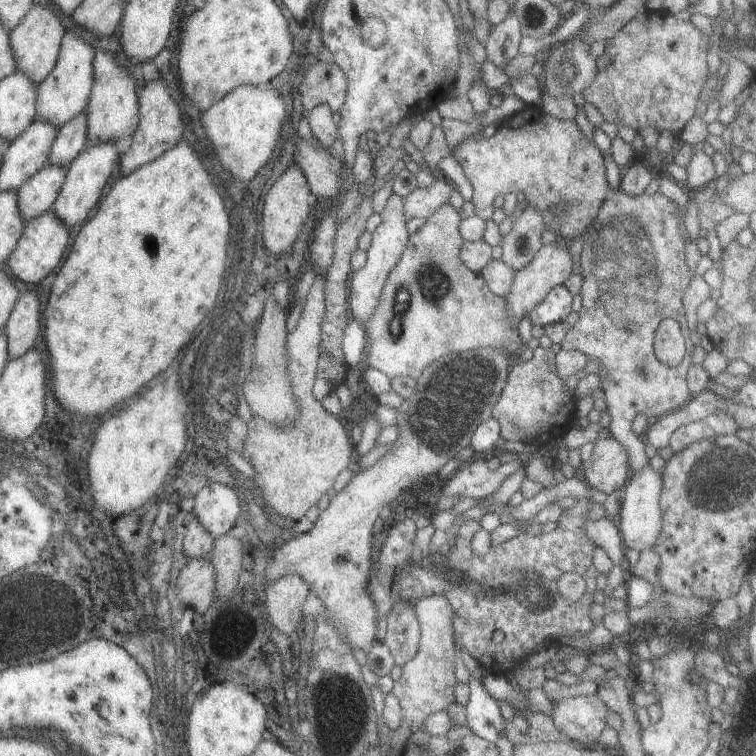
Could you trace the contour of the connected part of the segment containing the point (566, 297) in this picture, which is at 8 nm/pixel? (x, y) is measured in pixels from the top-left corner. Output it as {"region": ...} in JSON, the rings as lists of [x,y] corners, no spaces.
{"region":[[[564,285],[553,286],[539,304],[535,304],[526,315],[531,325],[541,327],[564,321],[571,312],[572,296]]]}

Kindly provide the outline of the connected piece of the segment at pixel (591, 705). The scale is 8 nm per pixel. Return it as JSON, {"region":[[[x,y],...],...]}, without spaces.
{"region":[[[594,693],[552,702],[548,716],[567,739],[591,747],[606,726],[607,712],[607,706]]]}

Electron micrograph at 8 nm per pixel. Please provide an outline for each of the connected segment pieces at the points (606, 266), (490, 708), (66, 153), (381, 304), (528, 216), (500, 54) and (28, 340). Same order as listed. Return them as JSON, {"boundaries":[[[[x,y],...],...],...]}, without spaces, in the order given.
{"boundaries":[[[[619,190],[609,191],[606,200],[601,204],[601,207],[597,212],[596,218],[588,225],[588,228],[584,233],[585,242],[583,242],[583,248],[581,252],[579,252],[578,261],[580,262],[580,266],[578,274],[582,277],[583,281],[583,284],[581,284],[581,290],[579,290],[579,295],[581,295],[581,308],[579,308],[578,312],[579,318],[577,318],[577,322],[571,324],[567,335],[561,340],[561,343],[559,343],[562,350],[579,350],[589,358],[589,361],[595,360],[597,364],[599,364],[598,374],[599,378],[601,378],[599,389],[603,392],[602,398],[607,405],[607,414],[609,414],[609,436],[613,436],[613,438],[625,448],[625,451],[627,452],[628,469],[631,474],[633,474],[635,470],[643,468],[645,464],[648,464],[648,459],[644,452],[645,443],[640,437],[637,437],[633,433],[633,430],[631,430],[633,418],[636,415],[645,414],[645,416],[651,421],[659,419],[663,415],[683,406],[683,404],[688,402],[688,399],[690,398],[689,390],[687,390],[685,383],[687,370],[692,366],[689,356],[685,356],[676,366],[666,366],[665,364],[658,362],[653,353],[654,333],[661,320],[672,319],[680,325],[680,328],[685,328],[685,330],[688,328],[681,298],[695,272],[691,271],[685,263],[685,240],[688,242],[688,235],[685,229],[680,229],[682,228],[682,219],[680,215],[681,209],[669,200],[669,198],[658,194],[657,192],[651,194],[651,196],[647,196],[647,194],[644,193],[636,196],[628,196],[625,192],[620,192]]],[[[469,676],[469,690],[465,704],[465,725],[474,736],[495,743],[504,734],[505,721],[499,713],[499,706],[491,696],[483,690],[480,679]]],[[[84,109],[58,129],[51,144],[47,164],[66,168],[87,142],[87,114]]],[[[447,203],[439,206],[413,234],[408,234],[405,250],[387,274],[373,314],[365,322],[365,364],[368,368],[385,374],[390,380],[407,376],[415,381],[431,362],[443,354],[490,348],[503,352],[510,358],[524,343],[516,328],[511,328],[507,320],[505,298],[492,294],[480,276],[470,272],[459,261],[459,249],[463,244],[457,229],[459,222],[459,212]]],[[[527,205],[512,222],[509,233],[502,237],[499,261],[515,271],[526,266],[540,250],[544,230],[543,214]]],[[[509,11],[505,18],[491,28],[489,40],[483,44],[485,58],[504,71],[507,62],[518,54],[521,36],[519,22],[515,14]]],[[[20,294],[2,328],[9,360],[19,358],[27,350],[38,347],[39,314],[39,301],[35,294]]]]}

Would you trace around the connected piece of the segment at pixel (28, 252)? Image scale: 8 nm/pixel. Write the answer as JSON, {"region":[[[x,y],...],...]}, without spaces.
{"region":[[[52,209],[45,210],[43,214],[31,218],[30,222],[25,222],[19,241],[15,249],[9,254],[3,267],[13,277],[17,277],[25,284],[36,285],[49,273],[55,270],[55,266],[61,262],[63,251],[67,248],[69,240],[69,228],[55,217]]]}

